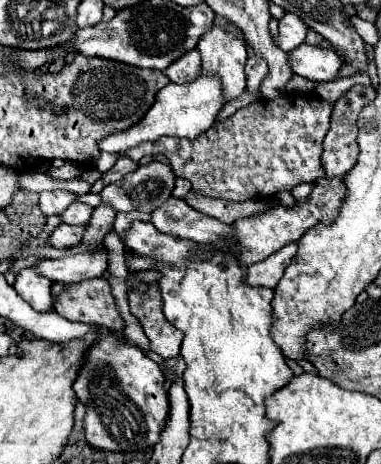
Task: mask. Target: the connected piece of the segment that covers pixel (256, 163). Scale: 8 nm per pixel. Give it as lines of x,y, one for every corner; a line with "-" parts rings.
294,93
282,95
276,99
260,99
250,103
244,109
238,109
234,115
218,121
210,131
202,133
198,139
180,139
180,137
162,137
158,141
146,141
123,154
101,152
95,168
101,173
111,169
120,157
130,157
132,161
140,161
146,155
162,153
168,157
176,177
188,179
192,183
192,191
204,197
226,199
226,201
248,201
248,199
268,199
278,195
280,191
292,191
300,183
314,183
324,175
320,155
322,155
322,139
330,129
330,111
332,103
318,99
314,93

